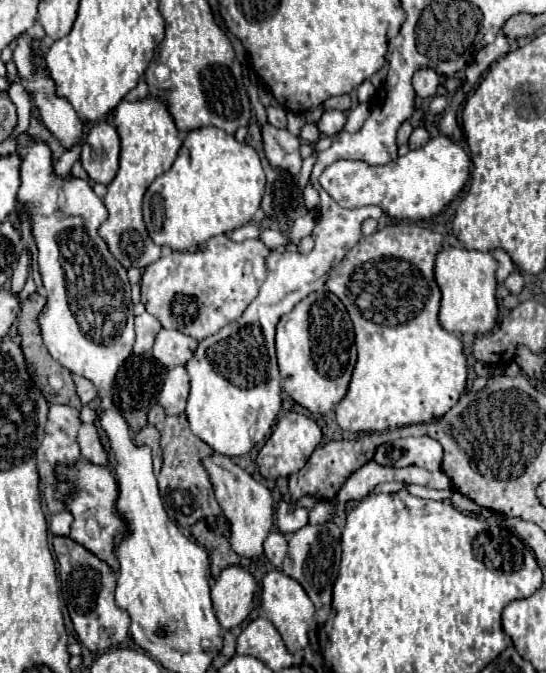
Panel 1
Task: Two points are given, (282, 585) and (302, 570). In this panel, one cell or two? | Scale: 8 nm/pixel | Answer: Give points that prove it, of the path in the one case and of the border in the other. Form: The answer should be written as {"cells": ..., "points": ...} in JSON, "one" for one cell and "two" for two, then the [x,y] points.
{"cells":"two","points":[[280,569],[283,574],[299,582],[307,596],[311,599],[311,602],[315,604],[314,621],[316,626]]}

